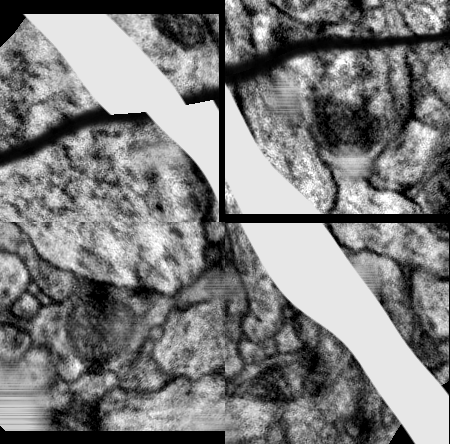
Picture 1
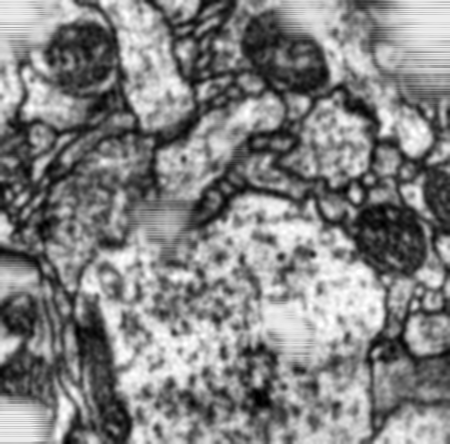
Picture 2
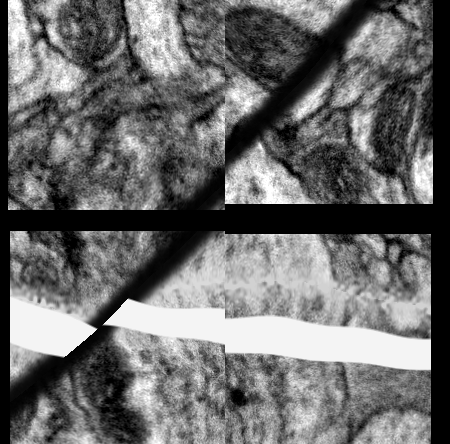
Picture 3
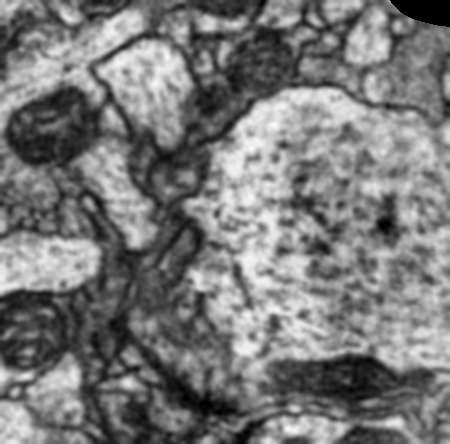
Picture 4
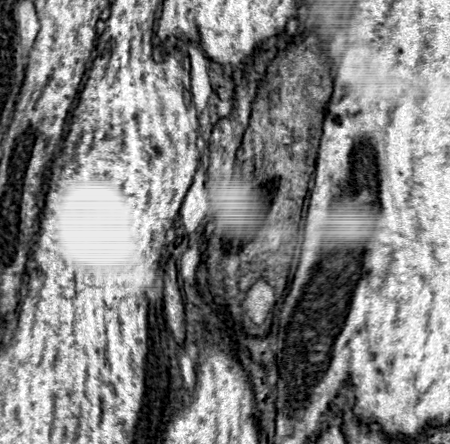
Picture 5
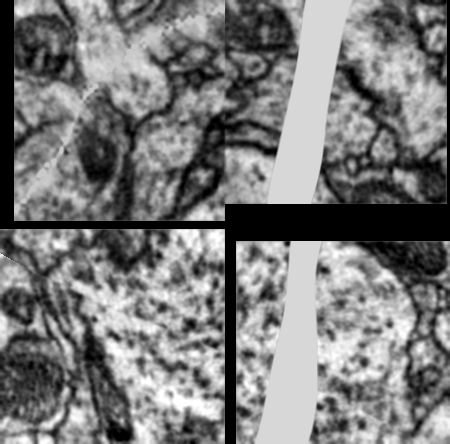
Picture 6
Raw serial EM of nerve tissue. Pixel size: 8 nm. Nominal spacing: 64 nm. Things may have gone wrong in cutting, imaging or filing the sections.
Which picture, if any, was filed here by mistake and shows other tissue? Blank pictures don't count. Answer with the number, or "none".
5

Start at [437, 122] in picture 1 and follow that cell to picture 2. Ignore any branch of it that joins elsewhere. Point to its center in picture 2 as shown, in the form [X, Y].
[41, 140]

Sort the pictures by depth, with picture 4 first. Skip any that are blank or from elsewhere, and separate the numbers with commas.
4, 3, 2, 6, 1

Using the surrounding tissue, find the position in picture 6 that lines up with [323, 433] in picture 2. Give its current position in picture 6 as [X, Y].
[392, 443]

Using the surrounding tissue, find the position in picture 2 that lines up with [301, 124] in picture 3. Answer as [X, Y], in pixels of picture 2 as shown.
[353, 184]

